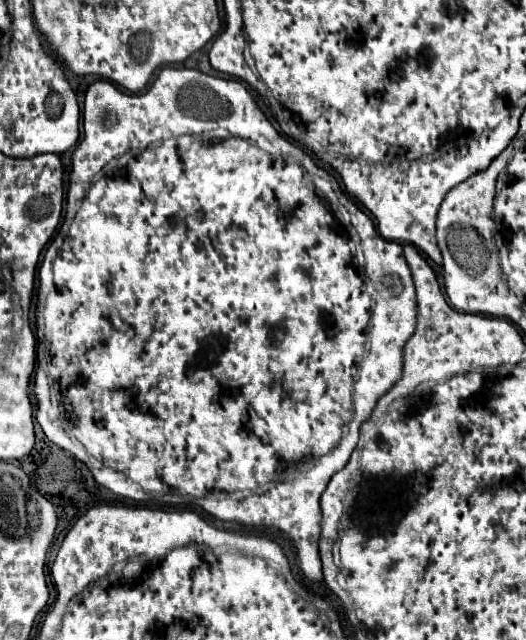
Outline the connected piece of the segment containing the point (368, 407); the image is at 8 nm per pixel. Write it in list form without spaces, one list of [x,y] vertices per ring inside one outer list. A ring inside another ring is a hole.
[[[163,67],[163,69],[161,69],[161,71],[159,71],[159,73],[157,73],[157,77],[155,77],[155,81],[153,81],[153,85],[151,85],[151,87],[149,87],[149,89],[147,89],[147,91],[143,91],[143,93],[129,93],[129,91],[123,91],[123,89],[119,89],[119,87],[115,87],[115,85],[113,85],[113,83],[109,83],[109,81],[103,81],[103,79],[101,79],[101,81],[95,81],[95,83],[93,83],[93,85],[91,85],[91,87],[89,87],[89,89],[87,89],[87,93],[85,93],[85,109],[83,109],[83,139],[81,139],[81,143],[79,143],[79,145],[77,145],[77,149],[75,149],[75,151],[73,151],[73,157],[71,157],[71,161],[72,161],[72,170],[71,170],[71,174],[70,174],[70,179],[69,179],[69,182],[68,182],[68,186],[67,186],[67,203],[69,203],[69,205],[71,205],[71,203],[73,203],[73,199],[69,199],[69,197],[81,197],[81,199],[77,199],[77,201],[79,201],[79,203],[81,203],[81,205],[79,205],[79,209],[77,209],[77,213],[75,213],[75,217],[73,217],[73,223],[71,223],[71,227],[69,227],[69,231],[67,231],[67,235],[65,235],[65,239],[63,239],[63,241],[61,241],[61,239],[55,239],[55,243],[51,243],[51,245],[49,245],[49,249],[47,249],[47,253],[44,253],[44,254],[45,254],[45,257],[43,257],[43,274],[42,274],[42,276],[41,276],[41,275],[40,275],[40,274],[39,274],[39,271],[41,271],[41,267],[40,267],[40,266],[39,266],[39,268],[38,268],[38,274],[37,274],[37,277],[38,277],[38,279],[39,279],[39,291],[37,291],[37,310],[36,310],[36,312],[37,312],[37,314],[36,314],[36,320],[37,320],[37,321],[36,321],[36,327],[37,327],[37,332],[36,332],[36,338],[37,338],[37,340],[38,340],[38,343],[37,343],[37,347],[36,347],[36,355],[37,355],[37,369],[35,369],[35,379],[33,379],[33,401],[35,401],[35,407],[37,407],[37,411],[35,411],[35,419],[37,419],[37,423],[39,423],[39,425],[41,425],[41,429],[43,429],[43,433],[45,433],[45,435],[47,435],[47,439],[49,439],[49,441],[53,441],[53,443],[55,443],[55,445],[57,445],[57,447],[61,447],[61,449],[65,449],[65,451],[69,451],[69,453],[71,453],[71,455],[73,455],[73,457],[77,457],[77,459],[79,459],[79,461],[83,461],[83,463],[85,463],[85,465],[87,465],[87,467],[89,467],[89,471],[91,471],[91,473],[93,473],[93,477],[95,477],[95,481],[97,481],[97,483],[99,483],[99,485],[103,485],[103,487],[107,487],[107,489],[111,489],[111,491],[113,491],[113,493],[115,493],[115,495],[119,495],[119,497],[125,497],[125,498],[130,498],[130,499],[133,499],[133,500],[140,500],[140,498],[142,498],[142,497],[144,497],[144,493],[149,493],[149,495],[165,495],[165,493],[177,493],[177,495],[191,495],[191,497],[193,497],[193,501],[197,501],[197,505],[199,505],[199,506],[200,506],[200,507],[203,507],[203,509],[205,509],[205,511],[207,511],[207,513],[211,513],[211,515],[215,515],[215,517],[217,517],[217,519],[223,519],[223,521],[239,521],[239,523],[243,523],[243,525],[249,525],[249,527],[275,527],[275,529],[281,529],[281,531],[285,531],[285,533],[289,533],[289,535],[291,535],[291,539],[293,539],[293,541],[295,541],[295,545],[297,545],[297,555],[299,555],[299,565],[301,565],[301,571],[303,571],[303,573],[305,573],[305,577],[307,577],[307,579],[311,579],[311,581],[319,581],[319,579],[321,579],[321,575],[323,575],[323,573],[321,573],[321,559],[319,559],[319,551],[317,551],[317,543],[319,543],[319,531],[321,531],[321,509],[319,509],[319,497],[321,497],[321,493],[323,493],[323,491],[325,491],[325,487],[327,487],[327,483],[329,483],[329,479],[331,479],[331,475],[333,475],[333,473],[337,473],[337,471],[339,471],[339,467],[319,467],[319,471],[315,471],[315,465],[313,465],[313,467],[311,467],[311,469],[309,469],[309,471],[303,471],[303,470],[304,470],[304,469],[303,469],[303,464],[304,464],[304,462],[306,462],[306,461],[305,461],[305,457],[313,457],[313,461],[315,461],[315,459],[319,459],[319,455],[327,455],[327,451],[331,451],[331,447],[335,447],[335,443],[341,443],[341,440],[340,440],[340,442],[339,442],[339,439],[343,439],[343,459],[349,459],[349,455],[351,455],[351,451],[353,451],[353,449],[355,449],[355,447],[356,447],[356,446],[357,446],[357,439],[359,439],[359,427],[361,427],[361,423],[363,423],[363,421],[367,421],[367,419],[369,419],[369,417],[371,417],[371,413],[373,413],[373,409],[375,409],[375,403],[377,403],[377,399],[379,399],[379,397],[381,397],[381,395],[385,395],[385,393],[387,393],[387,391],[389,391],[389,389],[391,389],[391,387],[393,387],[393,385],[395,385],[395,383],[397,383],[397,381],[399,381],[399,379],[401,379],[401,367],[403,367],[403,347],[405,347],[405,343],[407,343],[407,341],[409,341],[409,337],[411,337],[411,335],[413,335],[413,333],[415,333],[415,325],[417,325],[417,299],[415,299],[415,287],[413,287],[413,279],[411,279],[411,271],[409,271],[409,267],[407,267],[407,263],[405,263],[405,257],[403,257],[403,249],[401,249],[401,245],[399,245],[399,243],[393,243],[393,241],[387,241],[387,239],[383,239],[383,237],[381,237],[381,235],[377,235],[377,231],[375,231],[375,227],[373,227],[373,221],[371,221],[371,219],[369,219],[369,215],[367,215],[367,213],[363,213],[363,211],[361,211],[361,210],[362,210],[362,208],[361,208],[361,207],[360,207],[360,206],[359,206],[359,205],[358,205],[358,204],[357,204],[357,203],[355,203],[355,202],[354,202],[354,201],[353,201],[353,200],[352,200],[352,199],[351,199],[351,198],[350,198],[350,197],[349,197],[349,196],[348,196],[348,195],[347,195],[347,194],[346,194],[346,192],[345,192],[345,191],[344,191],[344,195],[343,195],[343,193],[341,193],[341,191],[339,191],[339,189],[337,189],[337,185],[335,185],[335,183],[333,183],[333,179],[332,179],[332,178],[333,178],[333,177],[332,177],[332,175],[331,175],[331,174],[330,174],[330,173],[327,173],[327,171],[323,171],[323,169],[321,169],[321,167],[317,167],[317,165],[315,165],[315,163],[313,163],[313,159],[309,159],[309,155],[305,155],[305,153],[303,153],[303,151],[301,151],[301,149],[299,149],[299,147],[295,147],[295,145],[291,145],[291,143],[289,143],[289,141],[287,141],[287,139],[285,139],[285,137],[283,137],[283,135],[279,135],[279,133],[277,133],[277,131],[275,131],[275,128],[274,128],[274,127],[273,127],[273,125],[272,125],[272,124],[271,124],[271,122],[270,122],[270,121],[268,121],[268,119],[267,119],[267,117],[266,117],[266,116],[265,116],[265,115],[263,115],[263,111],[261,111],[261,109],[259,109],[259,107],[257,107],[257,103],[255,103],[255,99],[253,99],[253,94],[252,94],[252,92],[251,92],[251,91],[250,91],[250,90],[249,90],[249,89],[248,89],[248,87],[246,87],[246,86],[245,86],[245,84],[244,84],[244,83],[243,83],[243,82],[241,82],[241,81],[227,81],[227,79],[221,79],[221,77],[211,77],[211,75],[205,75],[205,73],[201,73],[201,71],[199,71],[199,70],[197,70],[197,69],[185,69],[185,67],[181,67],[181,69],[179,69],[179,67],[177,67],[177,69],[175,69],[175,67]],[[350,225],[353,225],[353,227],[355,227],[355,229],[357,229],[357,233],[359,233],[359,237],[361,237],[361,247],[363,247],[363,253],[365,253],[365,266],[364,266],[364,267],[363,267],[363,269],[364,269],[364,272],[365,272],[365,273],[366,273],[366,275],[367,275],[367,276],[366,276],[366,275],[365,275],[365,274],[364,274],[364,272],[363,272],[363,269],[361,269],[361,265],[359,265],[359,263],[357,263],[357,259],[355,259],[355,252],[356,252],[356,245],[355,245],[355,243],[354,243],[354,241],[353,241],[353,240],[352,240],[352,239],[351,239],[351,238],[350,238],[350,237],[349,237],[349,235],[347,235],[347,231],[346,231],[346,229],[347,229],[347,227],[349,227],[349,226],[350,226]]]

